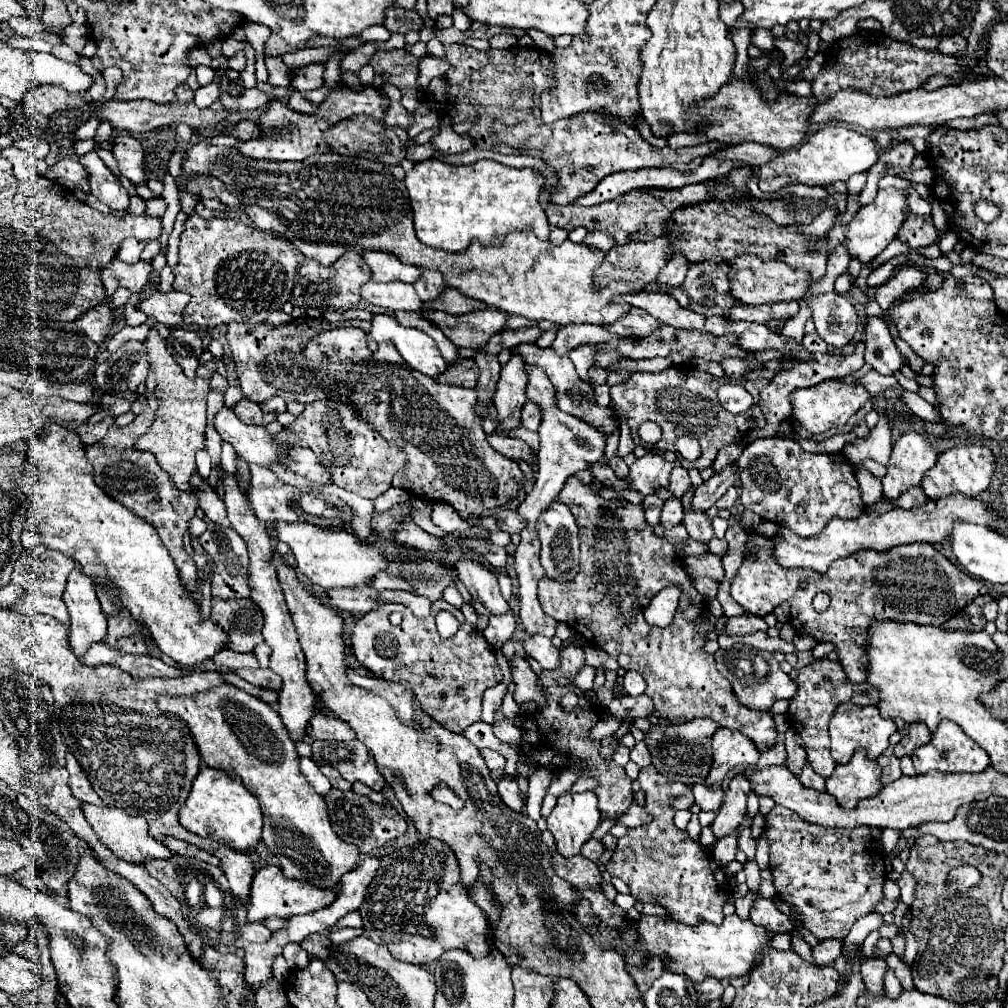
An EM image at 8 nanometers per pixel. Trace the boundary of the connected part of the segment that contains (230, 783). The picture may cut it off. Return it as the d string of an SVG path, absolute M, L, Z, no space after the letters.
M203 766L193 780L193 788L183 808L179 810L179 824L197 836L211 838L227 844L233 850L245 852L261 840L263 816L257 798L243 786L239 776L219 768Z

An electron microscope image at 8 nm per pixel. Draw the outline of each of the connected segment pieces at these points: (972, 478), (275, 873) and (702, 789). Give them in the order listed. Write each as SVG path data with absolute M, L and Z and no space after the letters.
M981 444L955 446L955 448L945 450L943 454L939 454L937 464L923 476L921 488L931 500L941 498L951 492L961 492L965 496L977 496L989 488L989 482L993 476L993 464L995 464L993 454L987 446L981 446Z
M265 866L261 868L251 886L251 900L247 908L247 922L263 922L269 916L289 918L295 914L309 914L329 906L337 898L337 888L319 888L313 884L305 884L303 880L289 880L283 876L279 866Z
M697 782L693 784L693 794L695 794L695 804L699 804L701 810L711 810L717 812L721 806L723 790L717 784L707 784L707 782Z

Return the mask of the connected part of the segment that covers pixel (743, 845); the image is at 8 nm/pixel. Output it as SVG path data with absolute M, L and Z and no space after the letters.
M745 818L743 820L743 824L739 826L739 848L747 854L747 862L753 862L755 860L755 840L751 838L751 826L747 826L747 820L749 818Z

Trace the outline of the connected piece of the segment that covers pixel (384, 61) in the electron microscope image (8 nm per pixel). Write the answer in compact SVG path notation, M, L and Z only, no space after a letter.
M403 48L391 50L391 52L377 52L371 58L371 66L375 68L377 74L387 74L389 82L397 84L399 88L405 88L405 86L415 88L417 84L419 58L407 54Z

